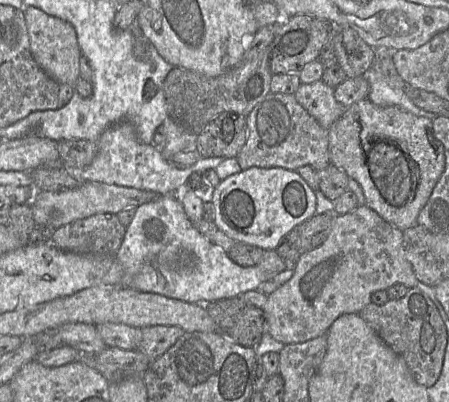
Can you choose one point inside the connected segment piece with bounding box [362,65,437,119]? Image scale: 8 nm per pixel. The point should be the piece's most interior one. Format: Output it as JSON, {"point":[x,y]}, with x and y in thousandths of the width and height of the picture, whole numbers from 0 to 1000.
{"point":[849,231]}

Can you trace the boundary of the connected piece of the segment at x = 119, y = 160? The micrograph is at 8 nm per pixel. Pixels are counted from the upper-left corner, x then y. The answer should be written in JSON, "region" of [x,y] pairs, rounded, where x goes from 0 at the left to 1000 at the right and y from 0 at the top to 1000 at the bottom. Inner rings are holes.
{"region":[[[267,303],[241,316],[214,353],[218,376],[196,413],[149,423],[178,458],[212,450],[341,475],[354,485],[379,483],[412,463],[428,430],[479,420],[503,396],[494,391],[445,391],[419,415],[394,418],[361,388],[341,356],[325,358],[312,351],[296,311],[285,303]]]}

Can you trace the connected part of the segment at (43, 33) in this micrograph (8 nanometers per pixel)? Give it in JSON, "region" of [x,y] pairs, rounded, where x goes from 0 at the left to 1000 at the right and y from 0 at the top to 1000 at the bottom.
{"region":[[[80,17],[53,30],[69,134],[87,167],[125,201],[156,214],[178,194],[180,124],[165,70],[131,42],[111,37]]]}

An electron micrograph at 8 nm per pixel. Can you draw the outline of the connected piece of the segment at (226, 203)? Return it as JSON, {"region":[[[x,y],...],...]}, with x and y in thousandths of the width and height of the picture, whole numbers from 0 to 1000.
{"region":[[[559,415],[508,438],[477,465],[474,552],[506,587],[588,622],[612,622],[630,590],[704,532],[699,473],[659,423]]]}

